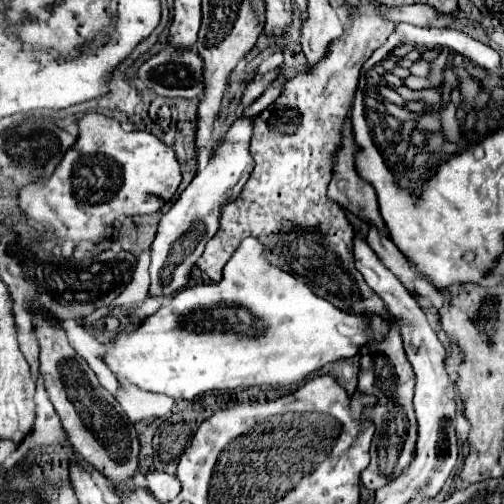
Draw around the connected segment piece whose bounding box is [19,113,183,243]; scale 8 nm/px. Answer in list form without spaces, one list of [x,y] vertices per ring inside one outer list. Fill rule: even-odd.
[[[89,113],[79,121],[79,139],[65,153],[61,167],[49,181],[25,187],[19,193],[19,207],[33,221],[49,223],[63,241],[101,243],[111,237],[111,225],[119,215],[159,211],[171,201],[181,179],[175,151],[159,137],[147,131],[127,133],[115,119]]]

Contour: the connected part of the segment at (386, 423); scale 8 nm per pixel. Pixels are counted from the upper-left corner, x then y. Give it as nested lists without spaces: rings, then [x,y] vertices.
[[[391,327],[389,341],[365,345],[365,349],[361,349],[359,391],[363,395],[377,397],[377,403],[365,409],[365,417],[369,417],[375,425],[375,435],[369,449],[371,463],[361,473],[361,483],[367,489],[375,491],[393,481],[393,477],[401,475],[401,469],[405,469],[405,465],[409,465],[409,459],[413,459],[413,445],[417,439],[417,419],[413,411],[415,373],[407,361],[401,335],[395,327]]]

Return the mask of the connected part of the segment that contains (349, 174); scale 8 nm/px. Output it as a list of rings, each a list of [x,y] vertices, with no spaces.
[[[349,115],[345,117],[345,123],[343,123],[343,135],[341,135],[341,145],[339,149],[335,151],[335,157],[333,157],[333,179],[329,183],[329,199],[337,201],[343,209],[347,209],[349,213],[357,215],[359,219],[367,221],[367,223],[375,223],[379,229],[385,229],[383,225],[383,219],[379,215],[379,205],[377,205],[377,195],[375,195],[375,189],[369,181],[365,181],[357,169],[355,169],[355,155],[359,151],[359,145],[353,141],[353,129],[351,129],[351,119]]]

